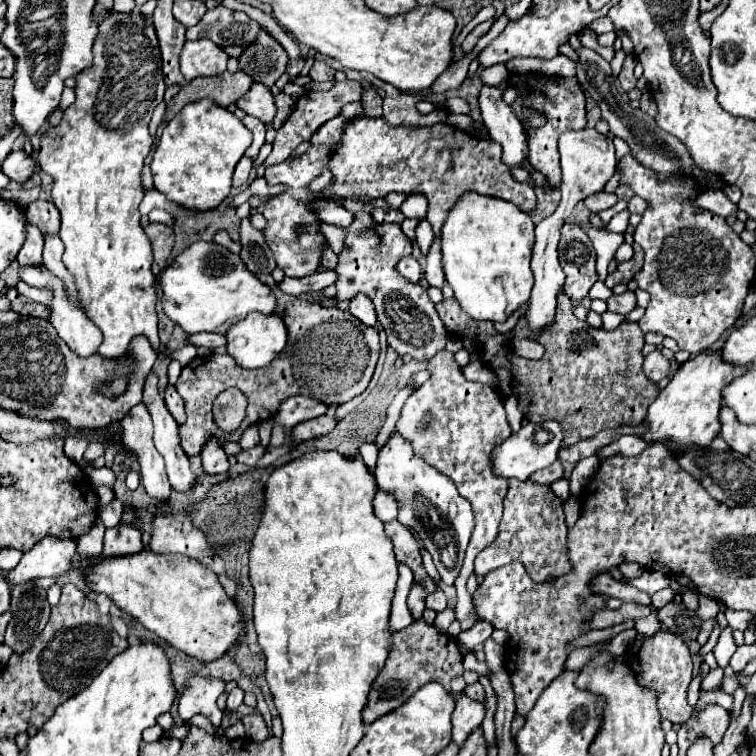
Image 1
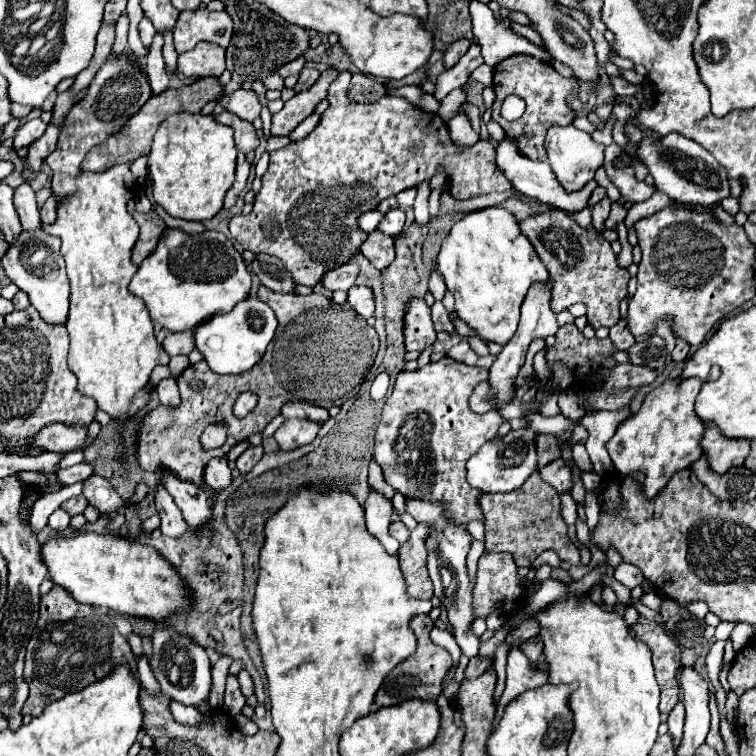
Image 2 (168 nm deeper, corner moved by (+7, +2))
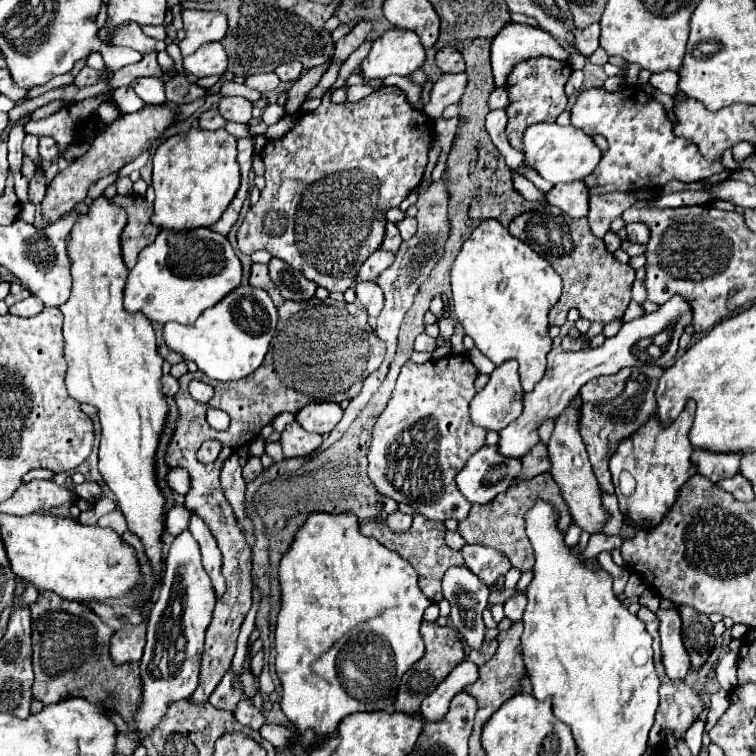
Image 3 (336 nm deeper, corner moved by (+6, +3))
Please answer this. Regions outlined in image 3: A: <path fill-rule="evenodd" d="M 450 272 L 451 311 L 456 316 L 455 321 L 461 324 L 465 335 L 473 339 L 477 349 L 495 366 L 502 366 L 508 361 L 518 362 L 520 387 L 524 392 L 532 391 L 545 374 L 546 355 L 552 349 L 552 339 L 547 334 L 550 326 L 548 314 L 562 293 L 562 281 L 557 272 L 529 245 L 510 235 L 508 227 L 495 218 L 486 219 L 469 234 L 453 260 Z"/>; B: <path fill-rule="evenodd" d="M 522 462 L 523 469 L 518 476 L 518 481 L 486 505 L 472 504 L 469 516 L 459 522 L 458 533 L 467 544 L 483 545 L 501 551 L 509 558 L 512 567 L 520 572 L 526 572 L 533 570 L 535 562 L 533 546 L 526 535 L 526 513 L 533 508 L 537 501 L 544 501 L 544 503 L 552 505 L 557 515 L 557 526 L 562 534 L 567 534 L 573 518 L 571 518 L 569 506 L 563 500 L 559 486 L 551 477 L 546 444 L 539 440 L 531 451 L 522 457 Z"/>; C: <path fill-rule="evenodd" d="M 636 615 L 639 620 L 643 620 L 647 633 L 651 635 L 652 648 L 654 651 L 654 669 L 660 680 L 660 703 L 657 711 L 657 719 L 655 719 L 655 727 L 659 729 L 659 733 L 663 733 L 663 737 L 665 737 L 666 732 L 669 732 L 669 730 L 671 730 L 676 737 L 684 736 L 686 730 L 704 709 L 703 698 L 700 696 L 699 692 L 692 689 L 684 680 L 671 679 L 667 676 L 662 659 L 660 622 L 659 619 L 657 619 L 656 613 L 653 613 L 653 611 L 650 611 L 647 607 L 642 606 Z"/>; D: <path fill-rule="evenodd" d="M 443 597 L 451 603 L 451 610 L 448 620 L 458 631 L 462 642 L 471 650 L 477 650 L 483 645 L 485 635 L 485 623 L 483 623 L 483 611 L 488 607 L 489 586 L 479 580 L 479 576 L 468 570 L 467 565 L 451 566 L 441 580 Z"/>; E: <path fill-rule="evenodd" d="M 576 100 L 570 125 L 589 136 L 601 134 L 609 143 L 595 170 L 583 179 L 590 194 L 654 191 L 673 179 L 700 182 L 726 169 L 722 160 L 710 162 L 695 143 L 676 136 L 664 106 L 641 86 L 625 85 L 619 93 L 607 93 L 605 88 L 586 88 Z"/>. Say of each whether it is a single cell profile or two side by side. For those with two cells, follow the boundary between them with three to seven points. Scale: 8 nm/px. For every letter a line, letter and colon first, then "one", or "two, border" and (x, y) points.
A: one
B: two, border (549, 472), (543, 471), (532, 477), (518, 480)
C: one
D: one
E: one

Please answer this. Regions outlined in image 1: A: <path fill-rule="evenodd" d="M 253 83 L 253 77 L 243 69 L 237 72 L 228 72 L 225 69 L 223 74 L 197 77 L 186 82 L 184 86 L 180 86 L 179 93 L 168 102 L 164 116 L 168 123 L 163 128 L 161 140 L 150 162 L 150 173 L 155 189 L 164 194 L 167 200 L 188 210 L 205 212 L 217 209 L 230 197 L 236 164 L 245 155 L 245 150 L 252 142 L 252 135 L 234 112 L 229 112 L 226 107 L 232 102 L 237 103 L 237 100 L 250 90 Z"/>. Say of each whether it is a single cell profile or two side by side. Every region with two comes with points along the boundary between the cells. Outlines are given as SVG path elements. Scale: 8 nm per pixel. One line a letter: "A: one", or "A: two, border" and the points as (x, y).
A: two, border (225, 107), (211, 97), (202, 97), (184, 105), (168, 121)

